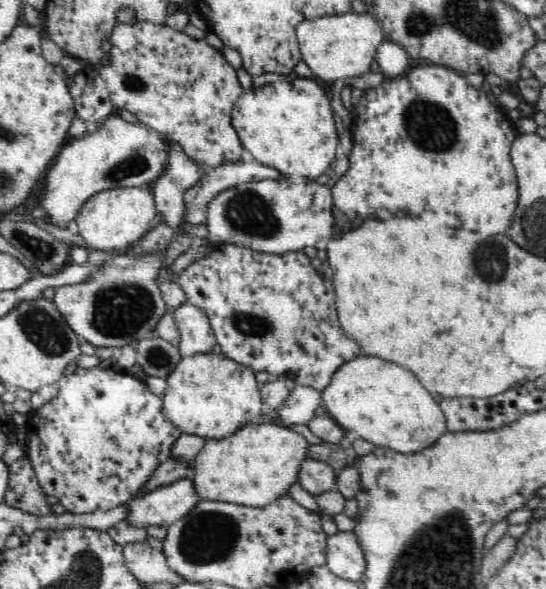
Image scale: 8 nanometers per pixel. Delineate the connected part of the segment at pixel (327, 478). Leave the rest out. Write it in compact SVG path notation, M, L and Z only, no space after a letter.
M306 459L299 469L298 482L311 496L331 491L335 489L336 470L329 464Z

